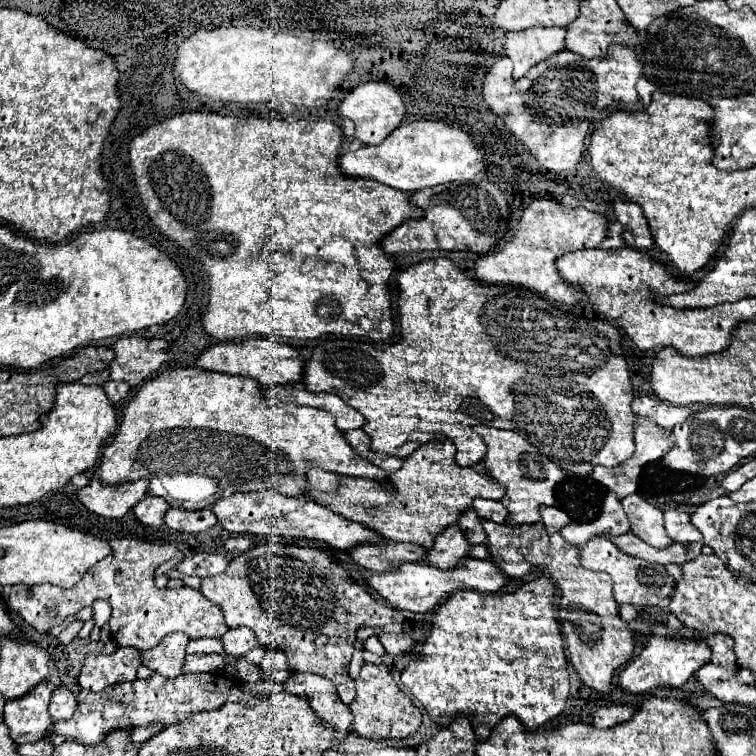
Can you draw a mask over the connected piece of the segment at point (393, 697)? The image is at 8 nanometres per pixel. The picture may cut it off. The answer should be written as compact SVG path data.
M365 664L361 674L355 678L357 698L349 704L353 714L353 732L367 740L389 740L389 738L405 738L415 734L421 726L422 714L419 708L411 702L411 698L397 688L393 682L391 670L383 664Z

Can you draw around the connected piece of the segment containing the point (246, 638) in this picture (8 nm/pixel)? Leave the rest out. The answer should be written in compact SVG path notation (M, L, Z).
M247 628L227 630L219 640L221 640L221 644L223 644L223 652L229 654L229 656L243 656L243 654L249 652L251 648L261 646L261 644L257 644L255 634L253 634L251 630L247 630Z

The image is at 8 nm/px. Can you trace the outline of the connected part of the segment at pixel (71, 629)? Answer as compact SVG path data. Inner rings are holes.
M76 620L70 624L66 629L64 629L58 636L59 642L63 644L68 644L72 640L78 637L79 631L83 627L83 622Z

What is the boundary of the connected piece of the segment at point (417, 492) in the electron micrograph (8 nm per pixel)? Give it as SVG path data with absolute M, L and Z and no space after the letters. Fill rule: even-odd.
M433 440L419 446L411 456L407 456L407 460L403 460L403 468L395 472L389 482L349 478L311 468L307 498L349 520L361 522L387 540L411 542L429 550L435 536L439 536L449 524L455 524L459 516L471 508L475 498L501 500L505 496L505 488L487 474L485 466L483 472L477 472L473 466L463 468L455 462L455 452L457 448L451 440Z

